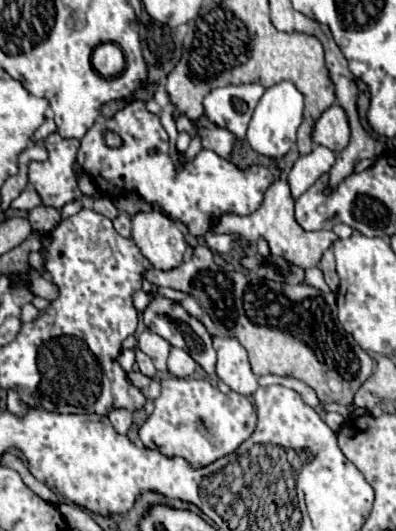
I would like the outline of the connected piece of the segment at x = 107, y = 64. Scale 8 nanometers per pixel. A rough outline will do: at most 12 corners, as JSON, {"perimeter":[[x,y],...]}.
{"perimeter":[[114,43],[94,49],[92,65],[102,77],[124,69],[124,55]]}

